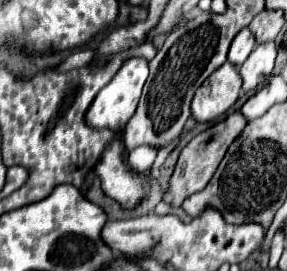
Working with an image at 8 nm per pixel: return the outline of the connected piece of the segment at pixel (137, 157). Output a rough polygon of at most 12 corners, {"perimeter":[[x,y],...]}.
{"perimeter":[[139,146],[129,154],[131,164],[139,174],[153,166],[157,150]]}

